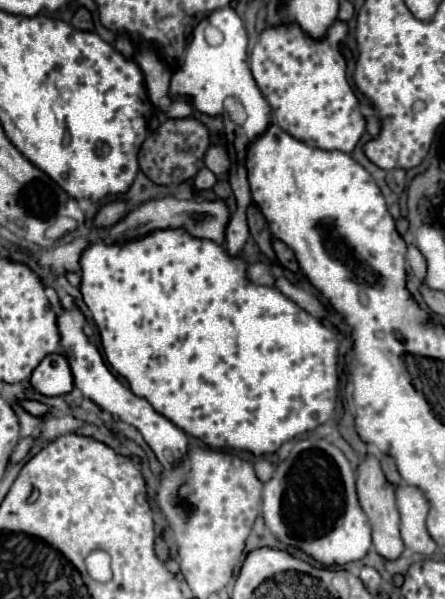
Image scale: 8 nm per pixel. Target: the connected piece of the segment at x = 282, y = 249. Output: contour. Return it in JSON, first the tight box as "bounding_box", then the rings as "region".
{"bounding_box":[272,240,300,272],"region":[[[274,240],[274,242],[272,242],[272,246],[274,246],[276,258],[278,258],[278,262],[280,262],[280,266],[282,266],[282,268],[286,268],[286,270],[290,270],[290,272],[300,272],[294,252],[292,252],[284,242]]]}

